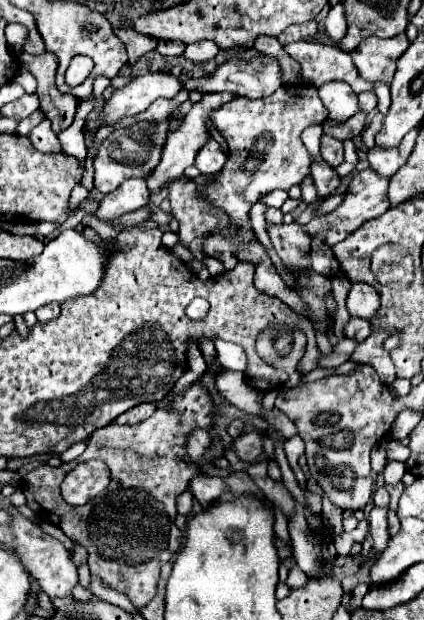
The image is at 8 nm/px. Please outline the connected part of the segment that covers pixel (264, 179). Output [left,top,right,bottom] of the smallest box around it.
[200,84,328,240]

